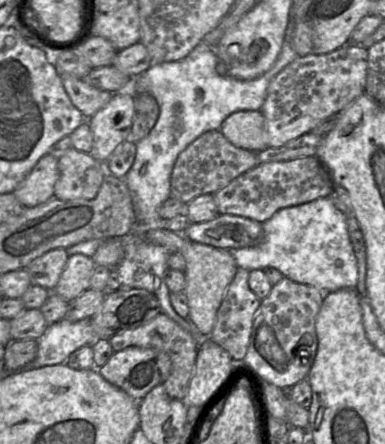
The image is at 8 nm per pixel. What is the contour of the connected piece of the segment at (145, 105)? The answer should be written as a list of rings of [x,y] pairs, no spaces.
[[[150,93],[134,94],[134,117],[129,141],[134,143],[146,137],[159,116],[159,106]]]

